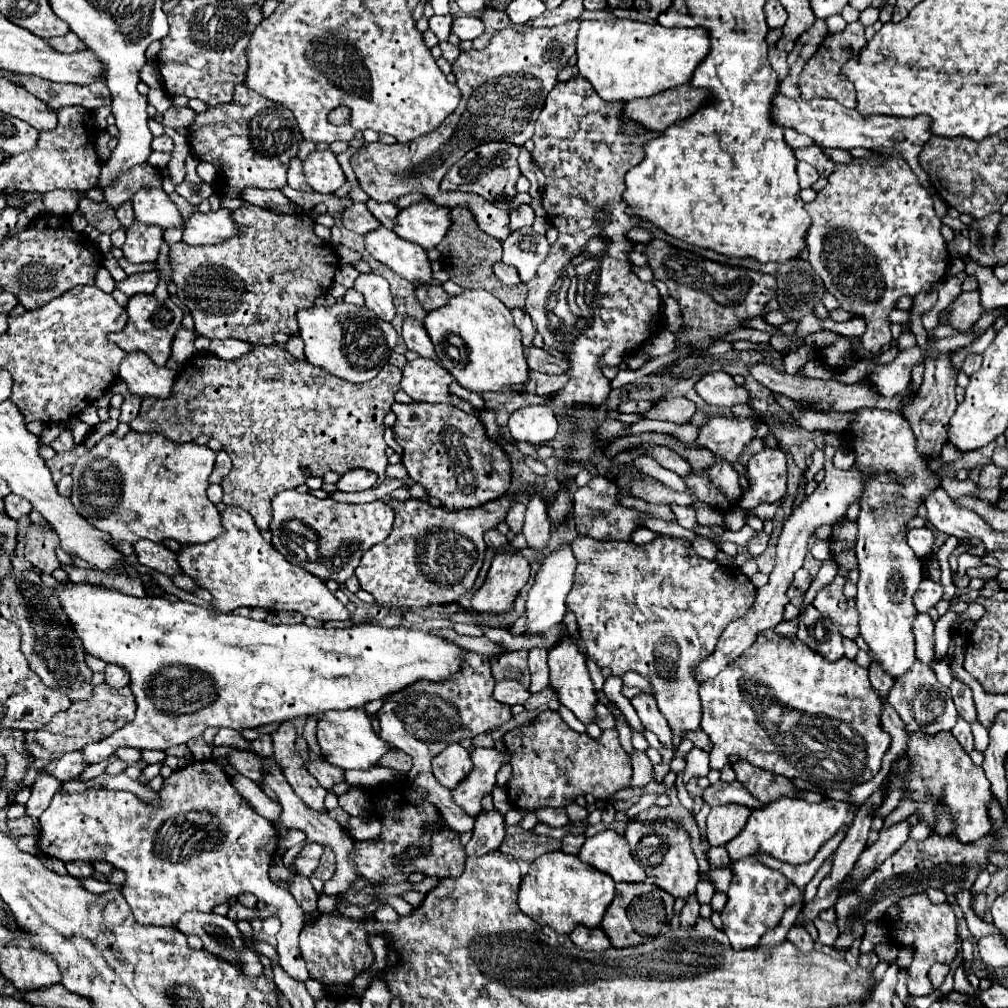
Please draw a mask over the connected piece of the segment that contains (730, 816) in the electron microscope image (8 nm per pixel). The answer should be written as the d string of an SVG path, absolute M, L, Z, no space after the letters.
M725 804L711 808L707 816L707 842L711 846L725 846L743 830L743 824L747 822L749 814L751 808L739 804Z

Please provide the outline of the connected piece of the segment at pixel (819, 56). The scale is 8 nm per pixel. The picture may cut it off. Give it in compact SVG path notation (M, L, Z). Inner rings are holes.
M819 48L815 56L805 64L799 76L799 92L803 100L809 98L833 98L847 108L855 108L855 88L849 80L843 80L841 66L847 62L849 52L843 52L839 60L831 56L829 48Z

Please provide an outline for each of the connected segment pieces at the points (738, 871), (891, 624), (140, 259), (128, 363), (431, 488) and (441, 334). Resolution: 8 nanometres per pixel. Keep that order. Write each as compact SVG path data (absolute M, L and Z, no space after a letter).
M755 856L733 862L731 872L733 880L727 892L727 904L721 912L723 932L729 936L733 950L745 950L757 946L761 936L781 922L781 916L789 906L803 902L803 892L781 872L763 866L763 862L759 862Z
M859 410L859 420L845 434L857 460L855 466L865 472L865 492L857 518L855 554L859 562L859 626L875 662L895 680L901 678L915 662L915 638L911 624L915 620L913 594L923 578L923 564L907 546L905 524L915 516L923 498L939 486L939 480L927 470L927 460L915 450L915 436L909 422L887 410Z
M133 222L127 228L127 240L121 246L127 262L143 264L155 262L159 256L159 248L163 244L163 230L157 226L147 226L141 222Z
M131 352L119 366L119 376L127 382L129 390L137 396L167 398L171 394L175 372L169 368L157 368L143 352Z
M411 402L391 406L397 420L393 424L393 436L403 448L403 464L407 468L409 478L421 484L427 490L427 496L439 498L445 510L463 510L475 508L489 500L503 496L511 484L511 462L499 444L485 436L483 424L477 416L467 414L451 404L427 404L427 402Z
M463 290L457 296L449 296L443 308L425 316L423 328L429 332L441 366L471 392L511 392L511 386L529 380L521 332L513 324L511 310L493 298L491 292Z

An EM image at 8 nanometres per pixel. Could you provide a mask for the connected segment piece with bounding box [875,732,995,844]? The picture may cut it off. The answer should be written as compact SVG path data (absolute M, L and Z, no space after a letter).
M921 732L909 734L907 758L897 760L897 764L901 768L901 776L893 776L893 774L887 776L889 792L883 804L877 808L875 812L877 816L885 818L891 810L895 810L903 796L903 786L907 786L911 790L911 798L917 804L917 812L923 816L925 822L931 824L931 828L935 824L933 810L937 808L937 804L945 804L957 822L955 836L959 842L963 844L975 842L991 830L991 822L987 816L987 804L995 798L989 790L989 780L983 768L971 762L969 754L965 754L965 750L953 738L951 732L939 732L935 736L925 736Z

